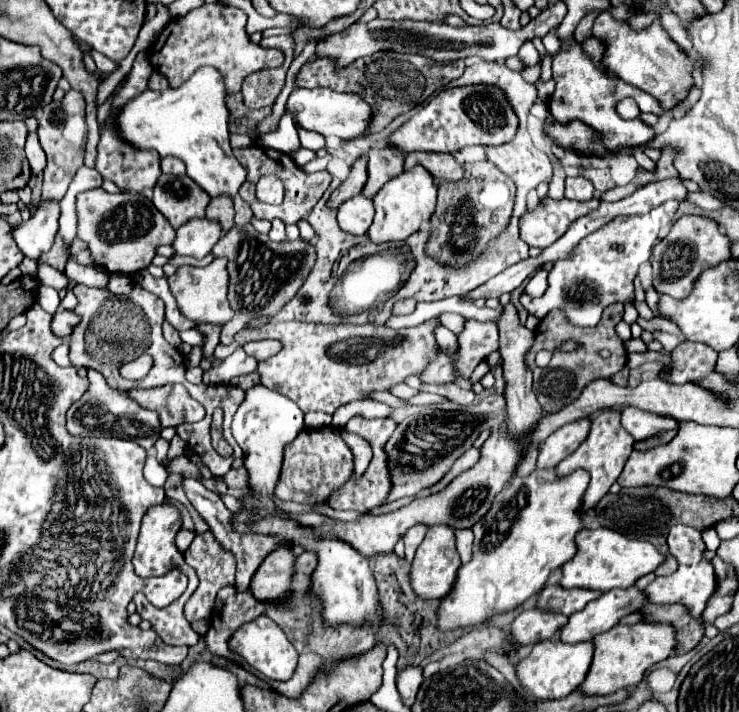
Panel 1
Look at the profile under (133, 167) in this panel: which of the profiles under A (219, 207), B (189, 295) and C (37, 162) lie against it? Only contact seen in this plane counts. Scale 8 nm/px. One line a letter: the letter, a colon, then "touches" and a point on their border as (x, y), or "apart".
A: apart
B: apart
C: apart

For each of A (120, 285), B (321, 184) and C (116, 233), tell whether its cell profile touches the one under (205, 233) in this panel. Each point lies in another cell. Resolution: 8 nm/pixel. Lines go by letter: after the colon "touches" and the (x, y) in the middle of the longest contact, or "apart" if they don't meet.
A: apart
B: apart
C: touches (174, 237)

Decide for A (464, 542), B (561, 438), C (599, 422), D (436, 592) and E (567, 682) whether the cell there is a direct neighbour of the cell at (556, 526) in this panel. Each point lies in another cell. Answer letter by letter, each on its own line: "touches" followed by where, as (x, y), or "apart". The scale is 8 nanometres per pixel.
A: touches (471, 547)
B: touches (544, 469)
C: touches (585, 488)
D: touches (453, 583)
E: apart

